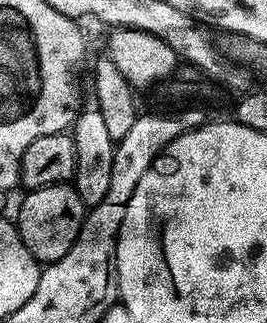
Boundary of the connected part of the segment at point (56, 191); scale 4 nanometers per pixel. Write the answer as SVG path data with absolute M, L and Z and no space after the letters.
M65 183L36 188L27 191L25 195L22 209L16 215L16 227L22 238L22 245L43 265L64 258L82 229L84 205L80 194L76 194L76 190L69 183Z

